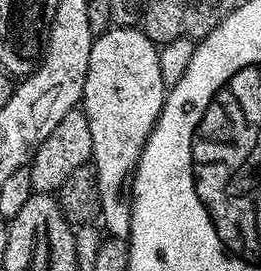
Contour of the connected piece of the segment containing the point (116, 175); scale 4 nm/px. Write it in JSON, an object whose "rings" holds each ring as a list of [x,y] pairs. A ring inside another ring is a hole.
{"rings":[[[115,27],[94,38],[91,45],[91,61],[87,65],[85,88],[81,94],[87,125],[91,125],[91,145],[93,146],[92,166],[97,169],[99,197],[101,198],[100,222],[105,222],[104,230],[110,236],[128,240],[131,225],[131,180],[137,169],[137,162],[145,148],[161,110],[165,104],[167,88],[159,73],[159,47],[137,27]]]}

